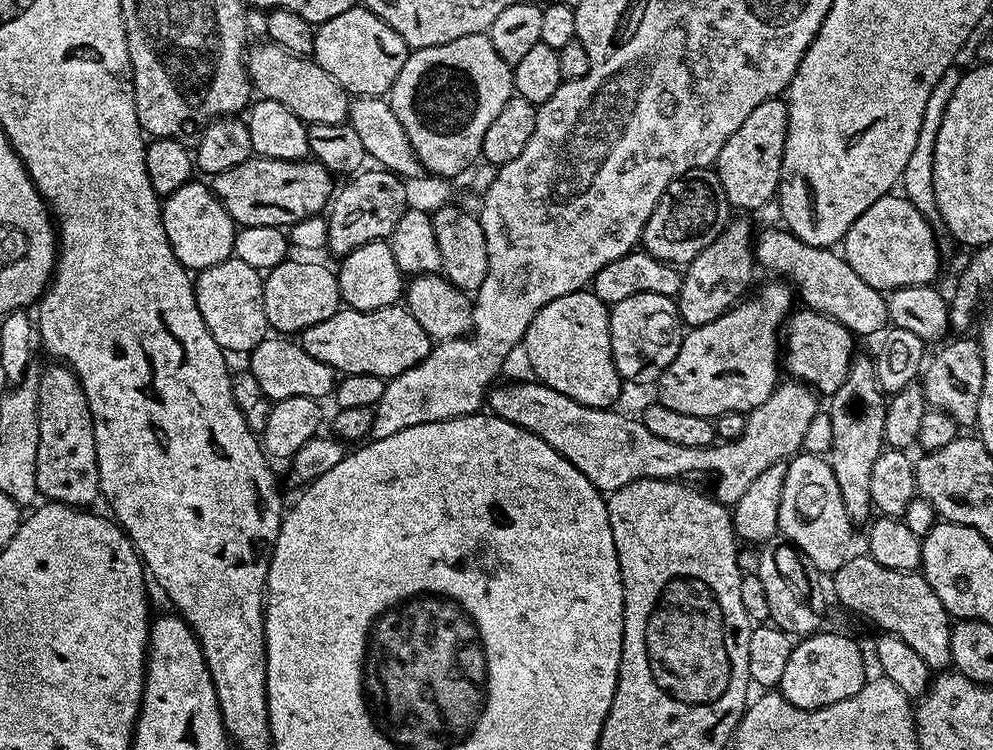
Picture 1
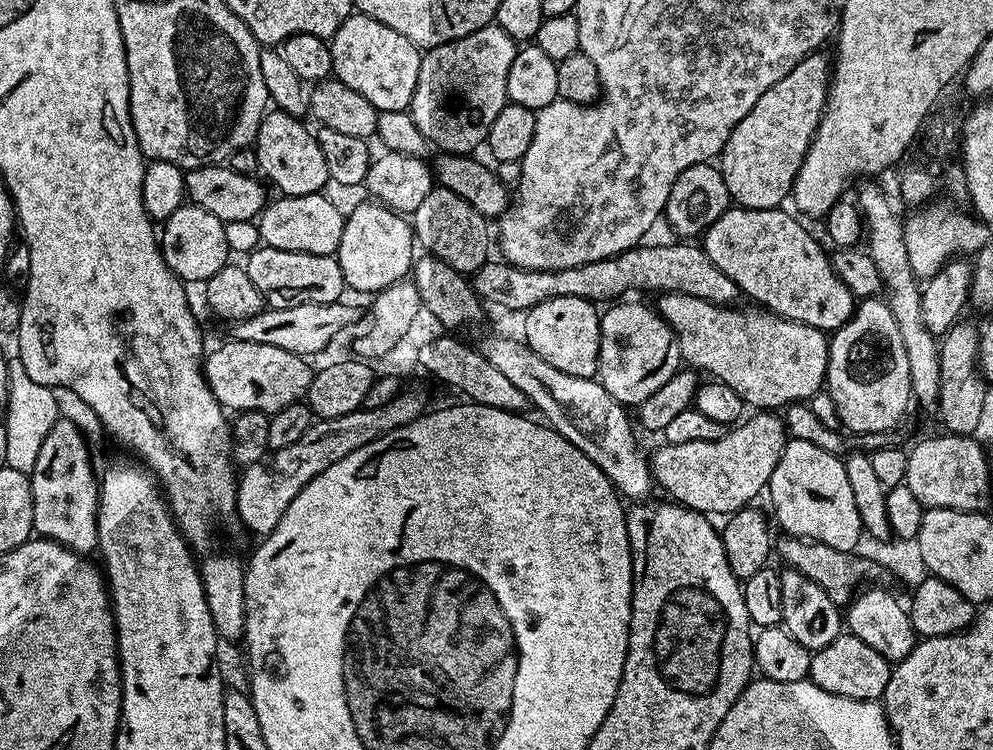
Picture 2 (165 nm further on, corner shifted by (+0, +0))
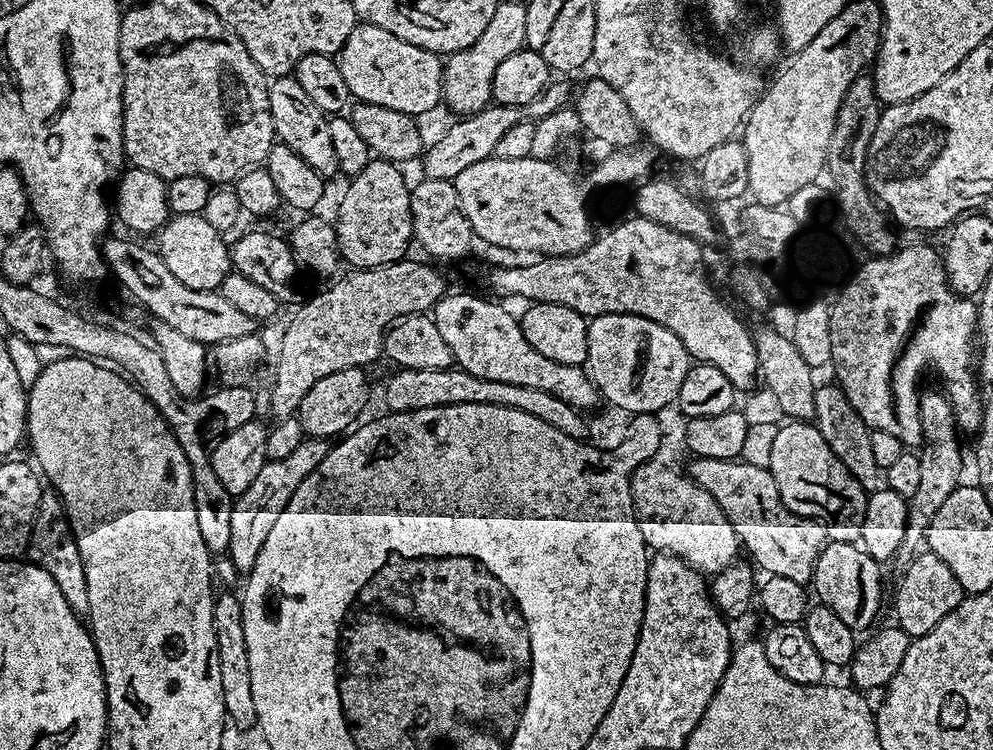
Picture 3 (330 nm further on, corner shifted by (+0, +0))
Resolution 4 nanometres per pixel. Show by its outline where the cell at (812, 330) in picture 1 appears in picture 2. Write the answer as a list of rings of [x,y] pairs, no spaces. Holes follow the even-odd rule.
[[[666,292],[654,307],[666,323],[671,324],[680,344],[680,359],[689,369],[699,370],[713,380],[720,380],[752,410],[784,410],[789,405],[811,401],[825,387],[828,378],[829,337],[820,328],[775,316],[756,306],[725,306],[711,304],[677,292]]]

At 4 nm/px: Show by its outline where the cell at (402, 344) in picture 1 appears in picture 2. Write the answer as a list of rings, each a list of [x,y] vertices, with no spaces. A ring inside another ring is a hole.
[[[345,302],[335,304],[303,304],[302,306],[286,306],[285,308],[265,307],[254,318],[237,320],[231,325],[231,339],[242,342],[262,342],[266,346],[278,346],[278,350],[290,350],[290,354],[298,354],[312,358],[328,343],[335,341],[344,329],[357,323],[358,317],[350,305]]]

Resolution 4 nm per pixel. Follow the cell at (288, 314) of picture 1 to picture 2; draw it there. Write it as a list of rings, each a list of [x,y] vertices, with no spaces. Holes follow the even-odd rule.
[[[267,246],[247,253],[242,267],[250,274],[250,282],[258,286],[265,305],[270,308],[302,306],[303,304],[335,304],[346,292],[342,278],[342,266],[335,255],[295,253],[294,250],[278,250]]]

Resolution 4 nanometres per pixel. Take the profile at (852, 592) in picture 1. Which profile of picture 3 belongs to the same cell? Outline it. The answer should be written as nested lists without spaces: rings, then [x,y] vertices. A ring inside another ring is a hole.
[[[697,456],[691,461],[693,464],[686,468],[686,472],[692,477],[693,482],[702,486],[702,490],[706,490],[710,494],[710,498],[714,498],[714,502],[718,502],[718,506],[722,510],[722,514],[726,514],[730,526],[734,526],[734,534],[740,539],[743,551],[749,552],[747,555],[750,557],[751,563],[761,573],[778,578],[791,578],[792,581],[805,586],[811,585],[818,558],[830,542],[826,530],[818,522],[807,520],[804,516],[790,512],[782,502],[782,498],[778,494],[778,486],[767,467],[763,463],[747,464],[746,461],[747,459],[744,458],[723,460],[722,458]]]

